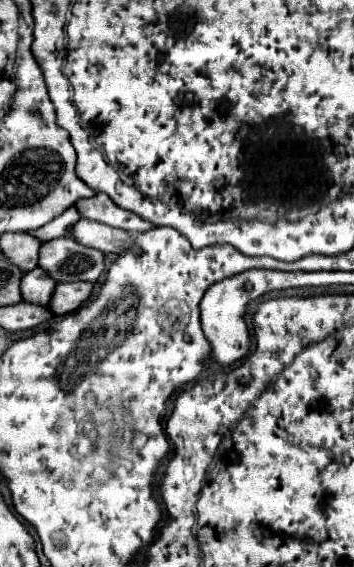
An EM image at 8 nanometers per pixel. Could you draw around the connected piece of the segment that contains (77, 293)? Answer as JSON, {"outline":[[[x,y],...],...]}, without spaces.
{"outline":[[[75,282],[75,284],[57,284],[53,290],[53,296],[47,304],[51,314],[65,316],[69,312],[75,312],[91,294],[93,282]]]}

